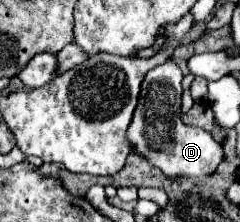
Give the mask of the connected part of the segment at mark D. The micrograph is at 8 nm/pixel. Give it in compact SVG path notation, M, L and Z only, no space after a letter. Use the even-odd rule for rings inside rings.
M168 59L166 63L148 71L146 79L142 81L138 107L126 131L132 153L142 155L152 167L160 169L168 179L182 177L182 175L192 175L192 177L210 175L216 171L218 163L224 159L222 145L214 141L210 133L198 127L190 127L182 121L180 81L182 81L182 71L174 59ZM164 137L170 141L164 141Z

